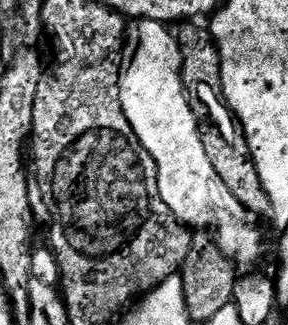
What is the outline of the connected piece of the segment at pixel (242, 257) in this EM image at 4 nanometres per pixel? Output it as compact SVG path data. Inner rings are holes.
M137 20L137 49L133 52L133 61L121 73L121 101L123 114L127 114L127 122L135 130L139 142L151 154L157 167L157 185L163 202L175 214L175 218L193 230L208 230L216 240L219 250L234 265L253 264L261 256L265 248L265 240L261 237L261 228L256 224L254 213L248 212L227 190L223 178L215 174L215 166L207 158L203 150L203 138L199 138L199 130L195 122L195 114L185 96L185 87L181 81L181 48L177 37L168 32L166 25L159 20Z

